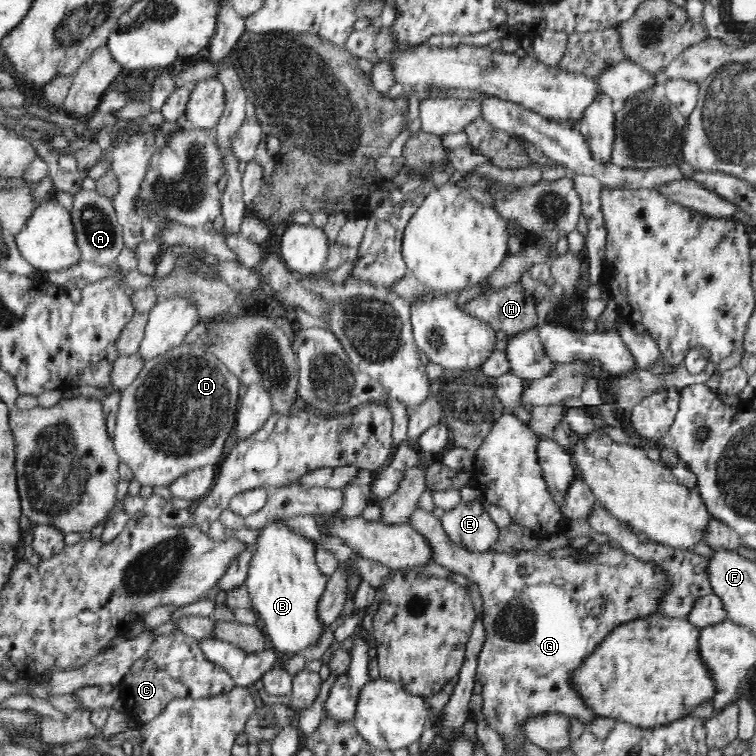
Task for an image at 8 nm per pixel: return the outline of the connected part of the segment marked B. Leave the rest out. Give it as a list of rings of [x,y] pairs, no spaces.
[[[284,521],[267,522],[259,530],[256,538],[256,548],[249,564],[247,578],[244,582],[252,599],[253,608],[259,618],[263,632],[266,634],[267,644],[276,650],[279,656],[293,657],[314,648],[328,626],[318,617],[318,604],[324,594],[327,578],[320,572],[314,558],[314,540],[292,531]]]

